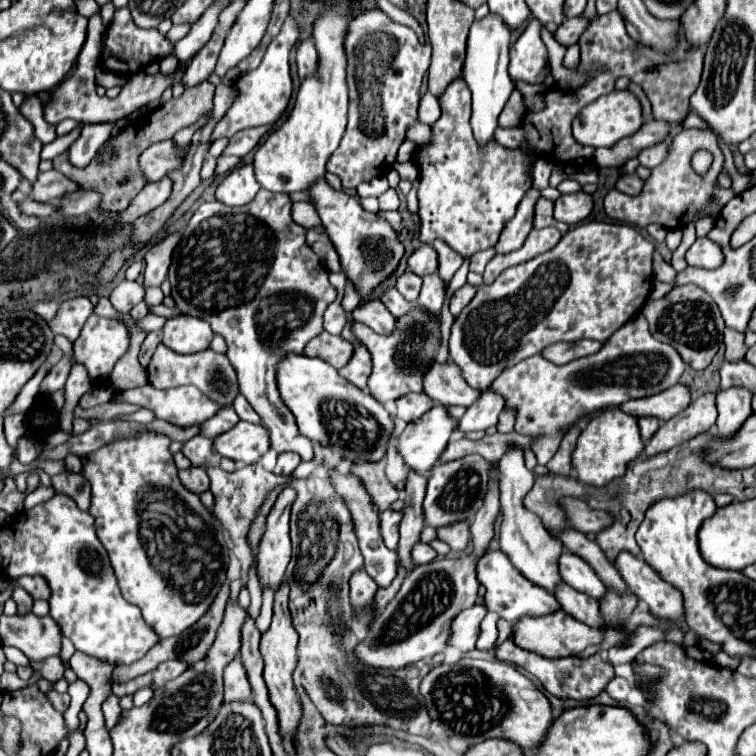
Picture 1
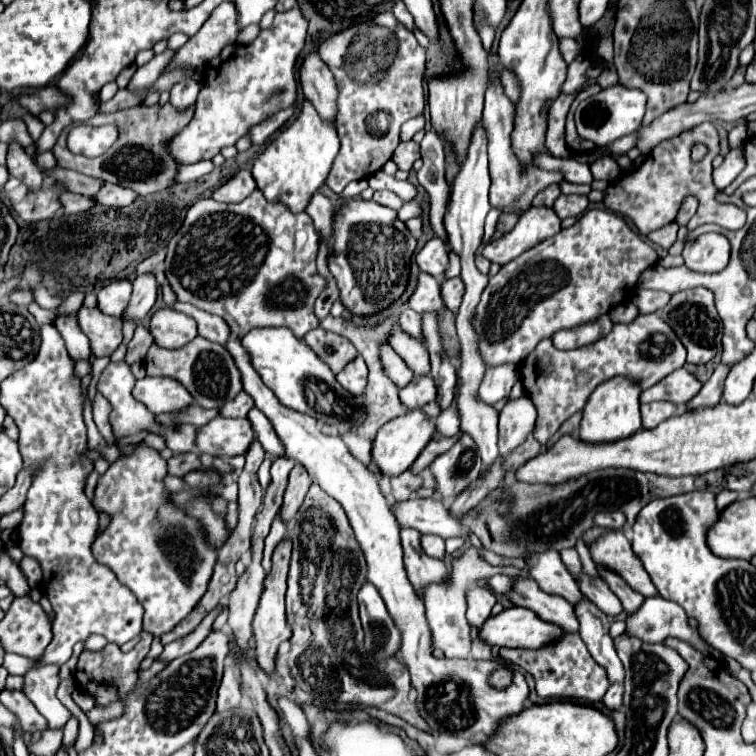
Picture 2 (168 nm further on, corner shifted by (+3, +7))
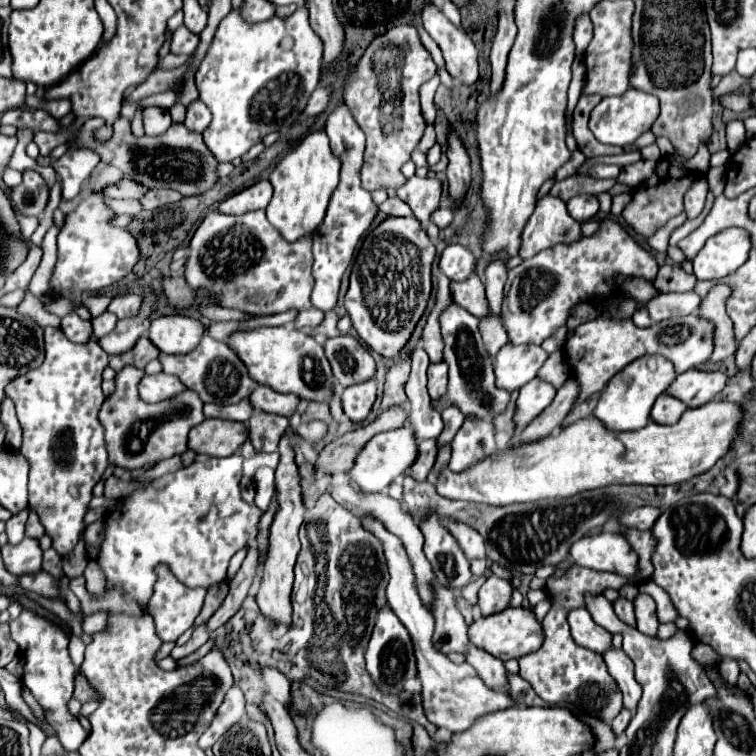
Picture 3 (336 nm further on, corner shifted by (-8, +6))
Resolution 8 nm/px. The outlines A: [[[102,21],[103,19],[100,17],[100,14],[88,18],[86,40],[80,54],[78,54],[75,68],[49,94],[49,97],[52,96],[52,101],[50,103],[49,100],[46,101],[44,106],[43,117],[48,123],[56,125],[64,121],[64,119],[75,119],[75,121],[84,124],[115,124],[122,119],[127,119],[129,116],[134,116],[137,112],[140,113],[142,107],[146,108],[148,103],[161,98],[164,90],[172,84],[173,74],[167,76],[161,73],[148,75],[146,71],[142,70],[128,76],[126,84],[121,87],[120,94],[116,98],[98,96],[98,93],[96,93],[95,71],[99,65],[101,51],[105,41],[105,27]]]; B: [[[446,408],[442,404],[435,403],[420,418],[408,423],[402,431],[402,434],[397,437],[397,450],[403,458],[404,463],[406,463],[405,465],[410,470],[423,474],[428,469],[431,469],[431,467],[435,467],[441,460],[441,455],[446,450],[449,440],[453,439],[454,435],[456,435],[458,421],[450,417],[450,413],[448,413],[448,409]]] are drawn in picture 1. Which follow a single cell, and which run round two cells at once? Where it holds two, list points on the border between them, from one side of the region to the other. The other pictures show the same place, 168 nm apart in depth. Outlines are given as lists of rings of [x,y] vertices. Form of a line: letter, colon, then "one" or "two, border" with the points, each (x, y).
A: one
B: one

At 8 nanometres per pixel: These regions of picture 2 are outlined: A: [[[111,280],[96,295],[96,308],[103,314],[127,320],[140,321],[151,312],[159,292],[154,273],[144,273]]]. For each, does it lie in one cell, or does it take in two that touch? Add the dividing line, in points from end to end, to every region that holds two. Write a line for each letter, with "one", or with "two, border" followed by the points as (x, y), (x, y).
A: two, border (131, 278), (131, 294), (120, 313), (120, 317)

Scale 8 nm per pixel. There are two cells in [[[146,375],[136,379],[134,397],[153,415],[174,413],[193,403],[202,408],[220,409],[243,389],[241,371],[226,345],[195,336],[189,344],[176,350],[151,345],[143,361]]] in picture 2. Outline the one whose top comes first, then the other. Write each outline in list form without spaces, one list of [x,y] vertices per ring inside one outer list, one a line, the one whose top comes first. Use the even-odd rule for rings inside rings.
[[[195,336],[189,344],[176,350],[160,348],[154,343],[147,351],[143,363],[146,376],[178,380],[178,383],[188,389],[194,403],[202,408],[220,409],[228,400],[233,400],[238,392],[244,390],[241,371],[226,345],[211,342],[202,336]]]
[[[169,377],[136,379],[134,397],[144,404],[153,415],[174,413],[194,403],[188,389]]]

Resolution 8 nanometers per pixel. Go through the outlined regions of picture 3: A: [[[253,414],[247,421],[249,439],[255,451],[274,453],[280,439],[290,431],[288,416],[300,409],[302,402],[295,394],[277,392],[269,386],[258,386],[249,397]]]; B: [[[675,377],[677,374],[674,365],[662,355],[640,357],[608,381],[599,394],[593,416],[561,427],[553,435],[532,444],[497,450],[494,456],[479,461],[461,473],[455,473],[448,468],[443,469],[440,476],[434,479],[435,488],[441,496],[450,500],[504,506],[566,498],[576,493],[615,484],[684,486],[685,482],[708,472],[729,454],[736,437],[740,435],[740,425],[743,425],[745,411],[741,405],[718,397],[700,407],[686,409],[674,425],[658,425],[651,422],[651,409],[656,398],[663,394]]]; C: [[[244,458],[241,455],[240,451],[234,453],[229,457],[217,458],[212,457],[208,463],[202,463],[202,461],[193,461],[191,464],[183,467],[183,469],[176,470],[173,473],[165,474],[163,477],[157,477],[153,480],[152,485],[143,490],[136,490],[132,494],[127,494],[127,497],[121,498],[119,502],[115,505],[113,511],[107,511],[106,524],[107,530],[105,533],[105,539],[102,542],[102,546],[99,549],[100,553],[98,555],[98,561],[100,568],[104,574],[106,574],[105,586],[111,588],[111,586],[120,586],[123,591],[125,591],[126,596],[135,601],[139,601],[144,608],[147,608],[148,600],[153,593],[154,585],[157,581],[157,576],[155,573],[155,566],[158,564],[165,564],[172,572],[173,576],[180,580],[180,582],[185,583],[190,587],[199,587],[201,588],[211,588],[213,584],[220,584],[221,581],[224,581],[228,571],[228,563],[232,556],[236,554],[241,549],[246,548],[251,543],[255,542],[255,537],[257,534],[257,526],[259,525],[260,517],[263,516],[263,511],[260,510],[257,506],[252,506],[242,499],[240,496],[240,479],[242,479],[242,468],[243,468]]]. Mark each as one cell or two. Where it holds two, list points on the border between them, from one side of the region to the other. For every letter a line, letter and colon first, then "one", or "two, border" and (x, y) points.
A: two, border (253, 412), (268, 412), (287, 416)
B: two, border (592, 416), (595, 416), (605, 428), (618, 431), (635, 430), (651, 422)
C: one

